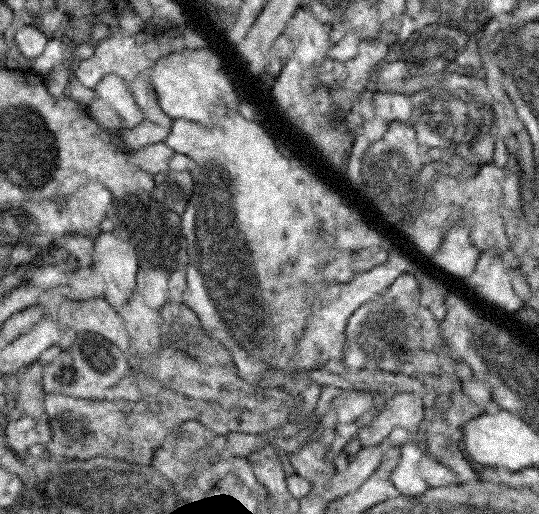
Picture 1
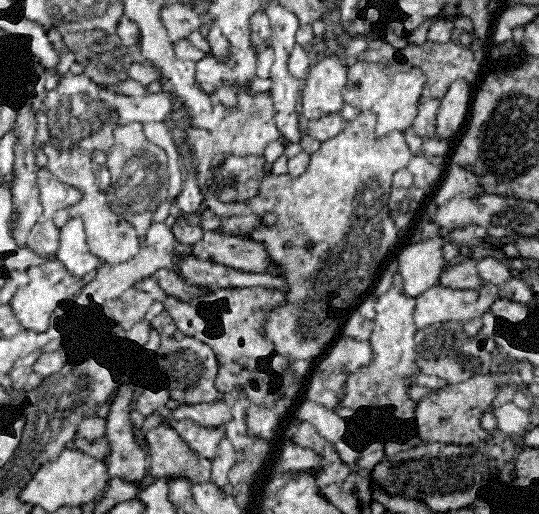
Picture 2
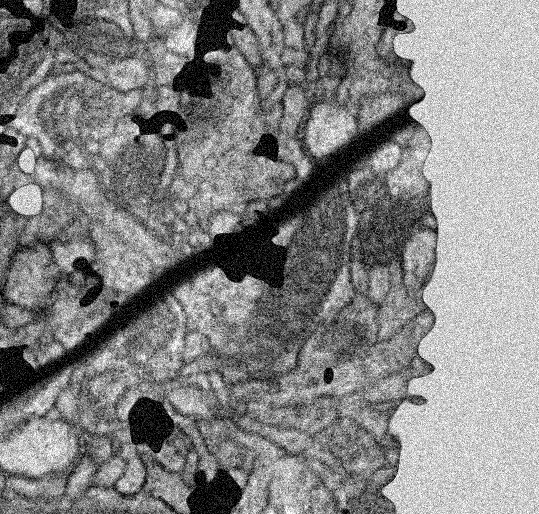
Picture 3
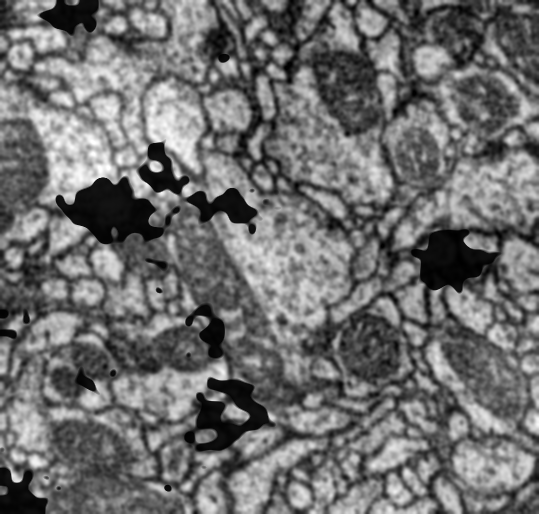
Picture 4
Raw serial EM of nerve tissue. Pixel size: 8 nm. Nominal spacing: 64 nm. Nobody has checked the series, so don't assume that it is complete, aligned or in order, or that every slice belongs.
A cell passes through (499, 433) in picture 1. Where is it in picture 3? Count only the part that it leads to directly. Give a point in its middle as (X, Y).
(41, 446)

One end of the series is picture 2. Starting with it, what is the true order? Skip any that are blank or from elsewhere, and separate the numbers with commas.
2, 1, 3, 4

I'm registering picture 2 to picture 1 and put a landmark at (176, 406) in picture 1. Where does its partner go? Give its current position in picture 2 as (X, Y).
(356, 394)

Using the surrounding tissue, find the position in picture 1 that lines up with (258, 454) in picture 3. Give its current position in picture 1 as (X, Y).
(277, 459)

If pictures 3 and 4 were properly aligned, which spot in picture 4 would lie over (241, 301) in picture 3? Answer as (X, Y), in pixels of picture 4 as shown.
(279, 324)

